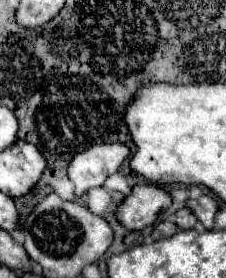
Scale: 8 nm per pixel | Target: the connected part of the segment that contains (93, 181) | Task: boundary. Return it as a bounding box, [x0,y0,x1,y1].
[67,143,129,195]

